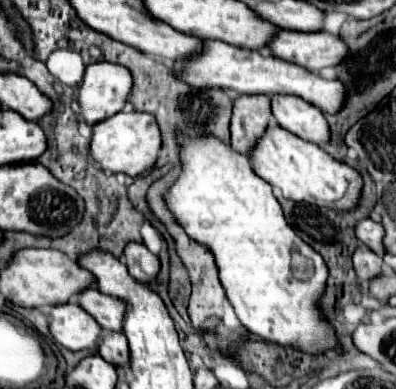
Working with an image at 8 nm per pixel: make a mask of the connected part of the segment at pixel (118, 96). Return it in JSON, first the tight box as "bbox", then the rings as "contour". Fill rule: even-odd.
{"bbox":[76,62,132,126],"contour":[[[94,62],[86,66],[76,102],[80,106],[80,120],[94,126],[122,110],[130,94],[132,76],[120,64]]]}

